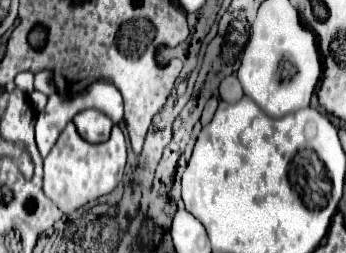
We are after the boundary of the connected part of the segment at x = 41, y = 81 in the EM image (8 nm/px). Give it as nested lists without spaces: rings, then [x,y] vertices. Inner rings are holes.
[[[42,70],[34,76],[34,90],[42,92],[46,96],[56,94],[56,86],[52,84],[52,70]]]

